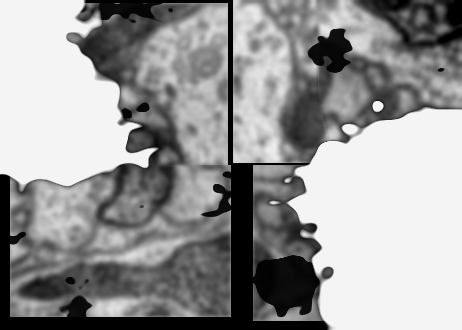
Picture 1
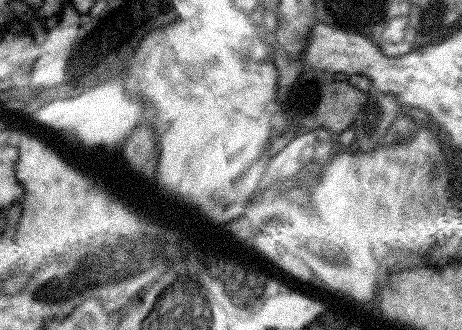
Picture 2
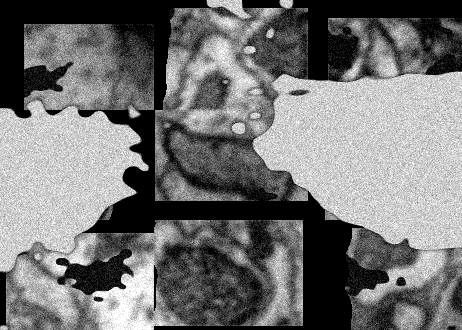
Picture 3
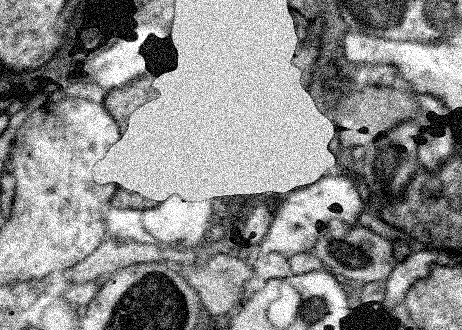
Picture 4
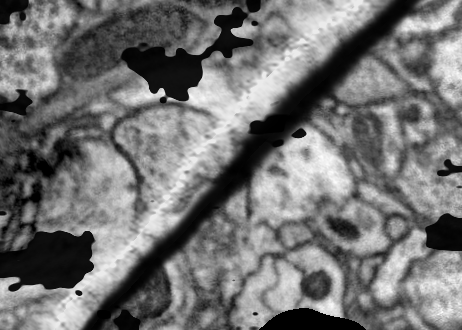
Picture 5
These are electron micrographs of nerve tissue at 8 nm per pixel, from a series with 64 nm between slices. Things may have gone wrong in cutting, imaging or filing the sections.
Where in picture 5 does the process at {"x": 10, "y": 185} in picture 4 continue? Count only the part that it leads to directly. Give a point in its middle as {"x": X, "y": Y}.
{"x": 23, "y": 237}

